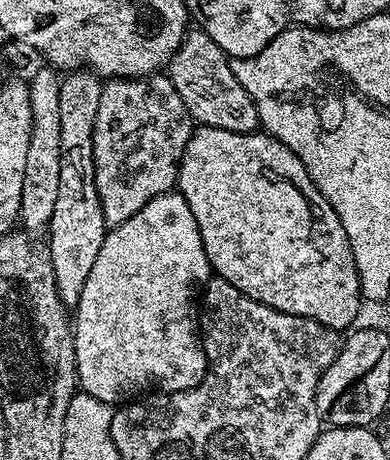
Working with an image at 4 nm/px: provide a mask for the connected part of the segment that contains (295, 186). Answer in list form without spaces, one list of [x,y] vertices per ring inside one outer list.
[[[209,125],[193,128],[192,138],[186,143],[186,151],[180,160],[178,192],[186,199],[186,203],[190,203],[190,211],[194,211],[194,223],[198,223],[198,231],[202,235],[202,247],[206,247],[206,255],[212,264],[215,276],[226,279],[234,287],[238,287],[238,291],[242,291],[258,303],[269,305],[290,315],[309,317],[337,331],[347,330],[349,328],[347,325],[359,315],[360,305],[362,306],[360,280],[358,271],[354,267],[354,251],[350,251],[350,239],[346,239],[346,230],[342,228],[334,207],[330,207],[322,191],[318,191],[318,187],[310,179],[306,167],[302,167],[298,155],[294,155],[294,151],[287,149],[277,137],[270,137],[263,131],[239,133]]]

